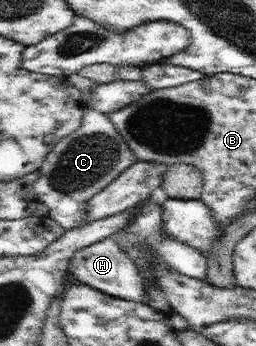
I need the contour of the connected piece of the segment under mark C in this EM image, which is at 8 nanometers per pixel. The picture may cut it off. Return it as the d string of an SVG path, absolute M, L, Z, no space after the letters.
M89 109L82 127L70 137L63 138L46 160L36 183L36 194L50 208L51 217L61 222L69 232L88 222L93 198L139 161L141 159L122 136L111 116Z

